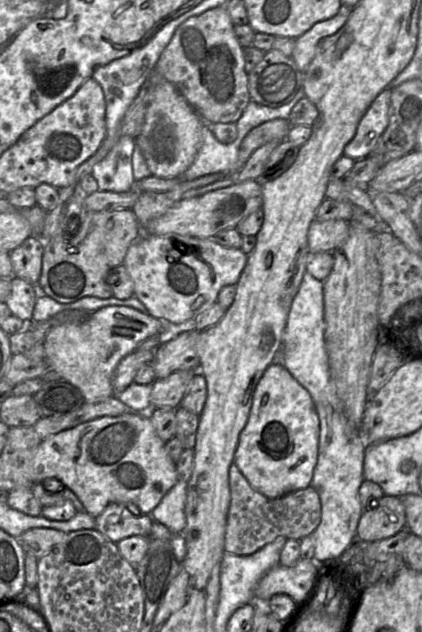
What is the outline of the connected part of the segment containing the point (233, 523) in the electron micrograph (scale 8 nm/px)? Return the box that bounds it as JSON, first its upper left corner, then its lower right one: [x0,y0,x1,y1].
[224,463,321,555]

